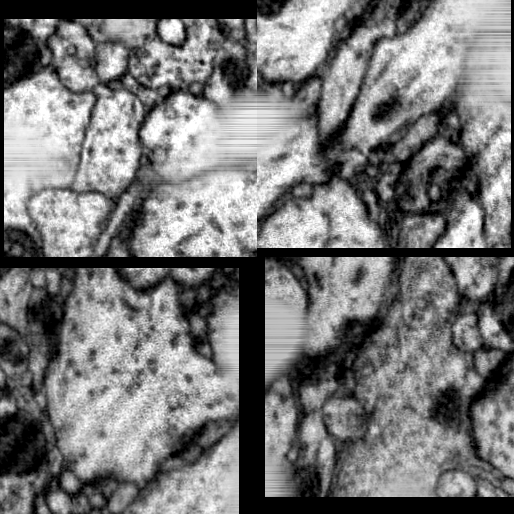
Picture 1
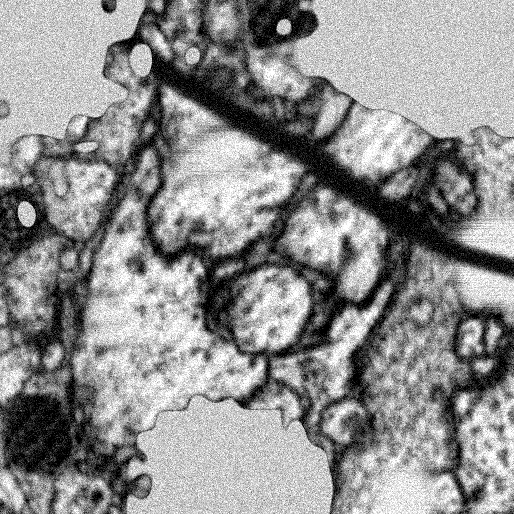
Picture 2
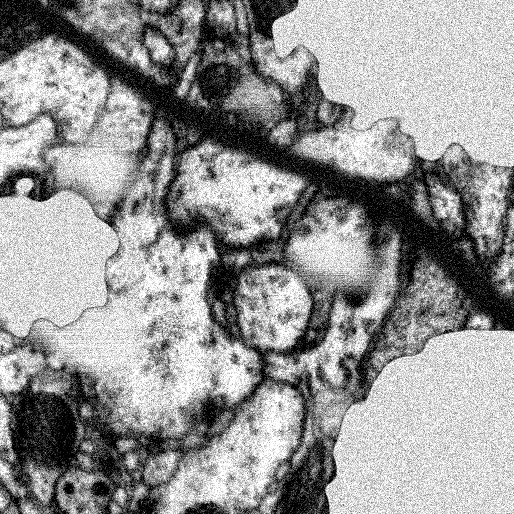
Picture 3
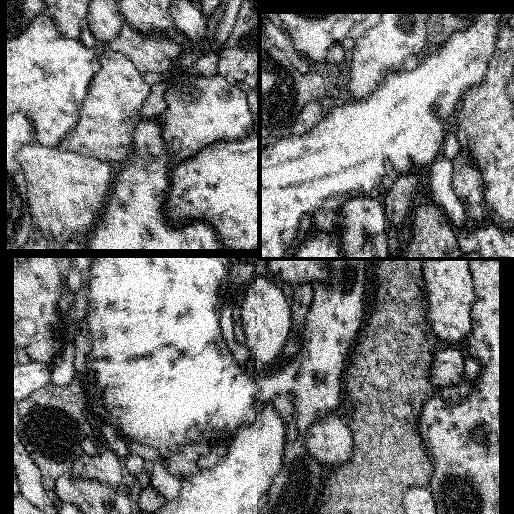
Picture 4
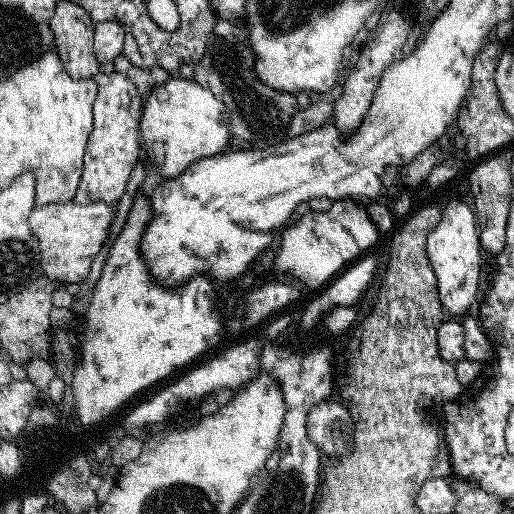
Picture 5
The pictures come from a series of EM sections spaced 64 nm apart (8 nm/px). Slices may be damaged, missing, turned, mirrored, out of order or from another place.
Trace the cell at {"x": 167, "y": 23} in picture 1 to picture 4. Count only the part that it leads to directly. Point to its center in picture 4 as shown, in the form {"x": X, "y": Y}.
{"x": 191, "y": 21}

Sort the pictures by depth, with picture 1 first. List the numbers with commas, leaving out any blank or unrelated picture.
1, 5, 2, 3, 4

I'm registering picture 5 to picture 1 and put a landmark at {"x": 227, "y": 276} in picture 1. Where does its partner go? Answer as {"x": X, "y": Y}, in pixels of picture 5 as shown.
{"x": 261, "y": 268}

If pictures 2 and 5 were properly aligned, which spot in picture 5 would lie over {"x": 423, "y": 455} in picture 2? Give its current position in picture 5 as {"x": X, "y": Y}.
{"x": 408, "y": 461}

